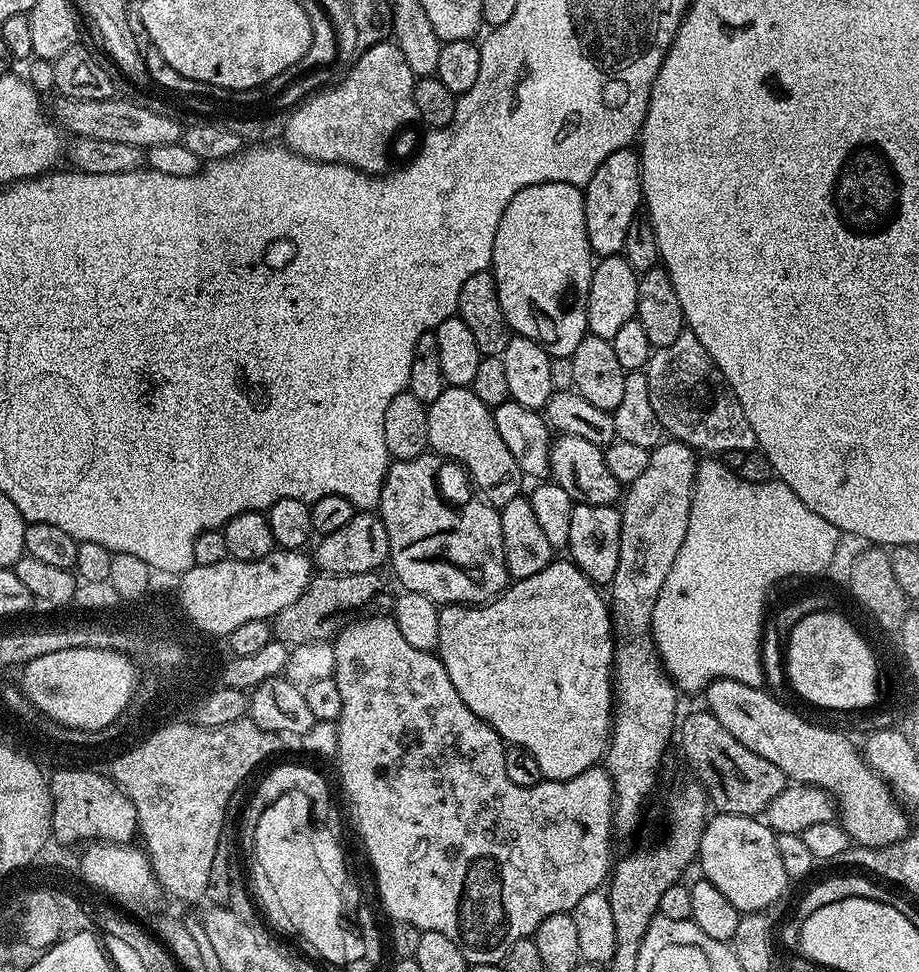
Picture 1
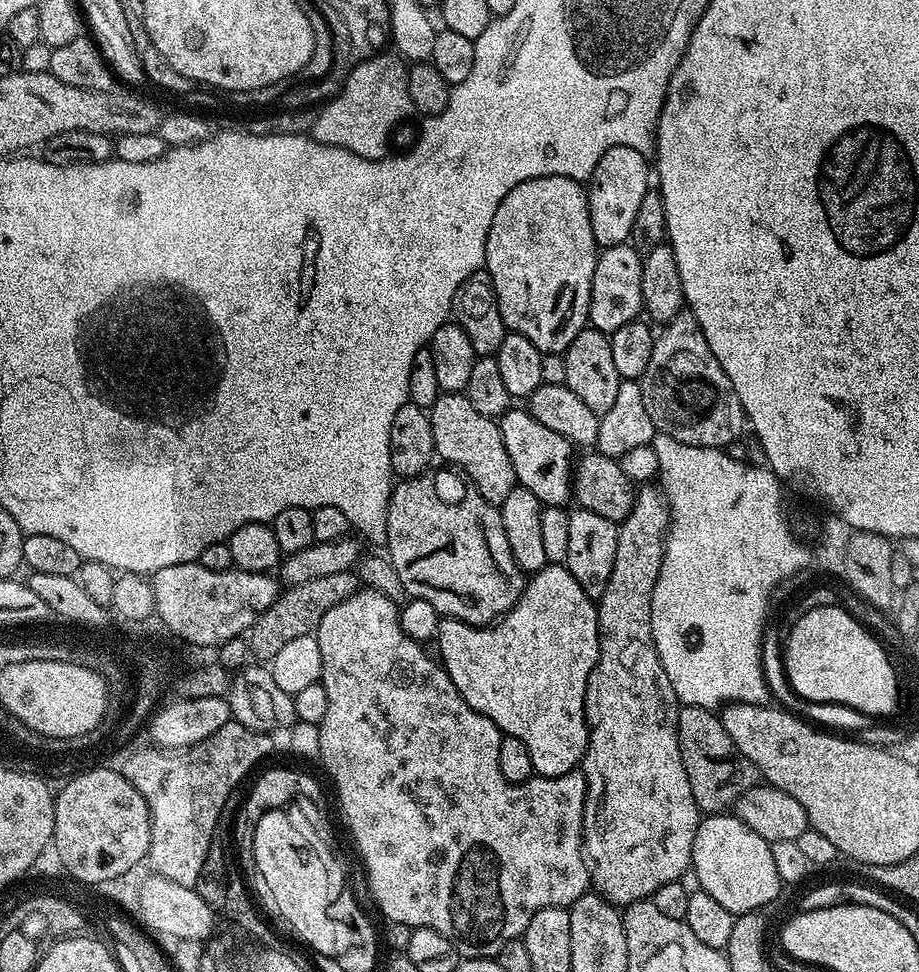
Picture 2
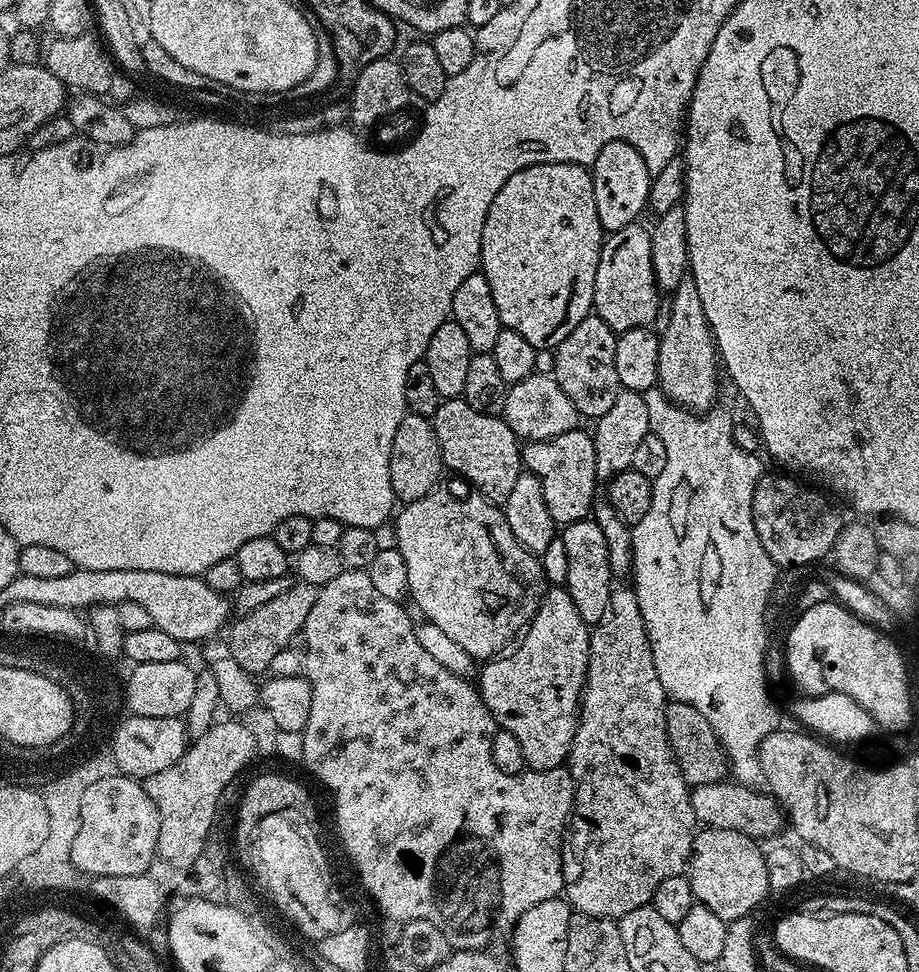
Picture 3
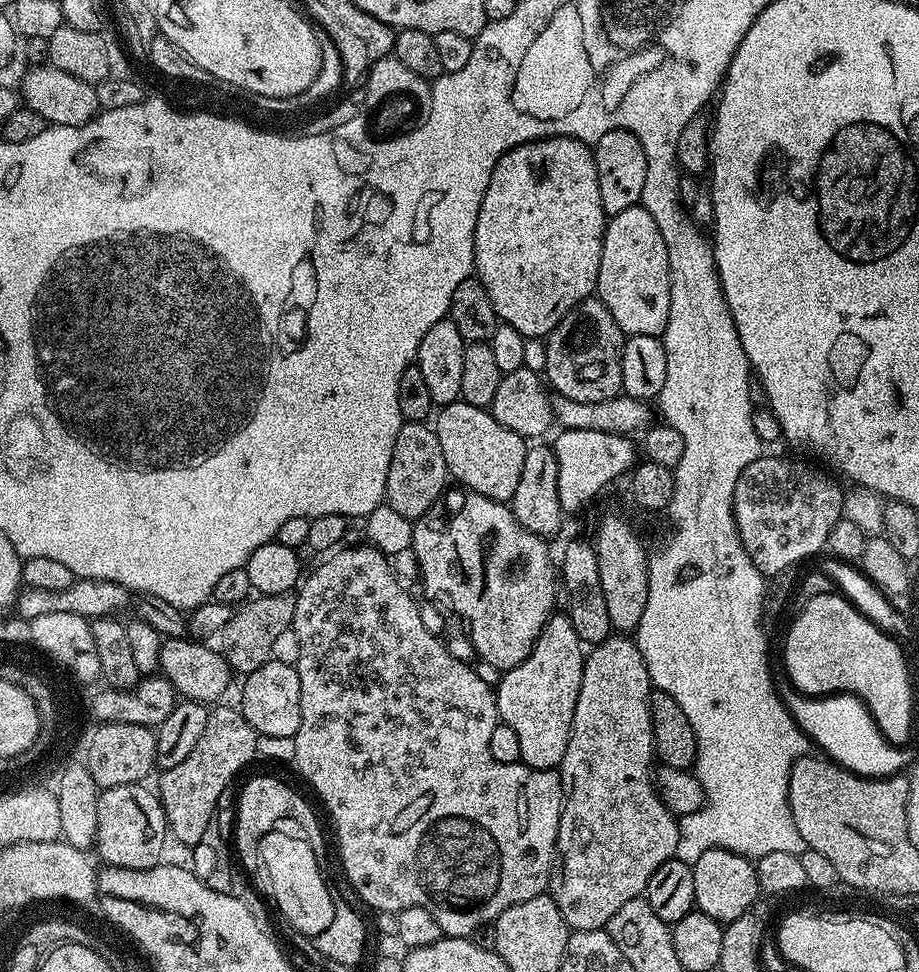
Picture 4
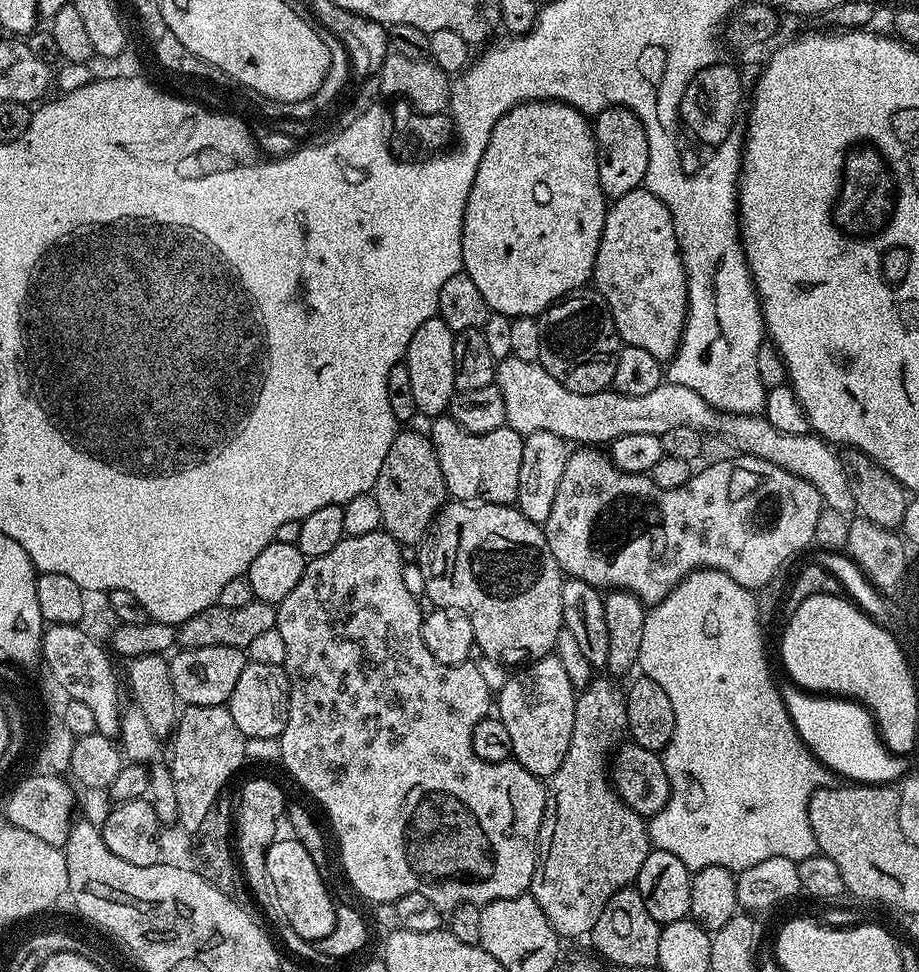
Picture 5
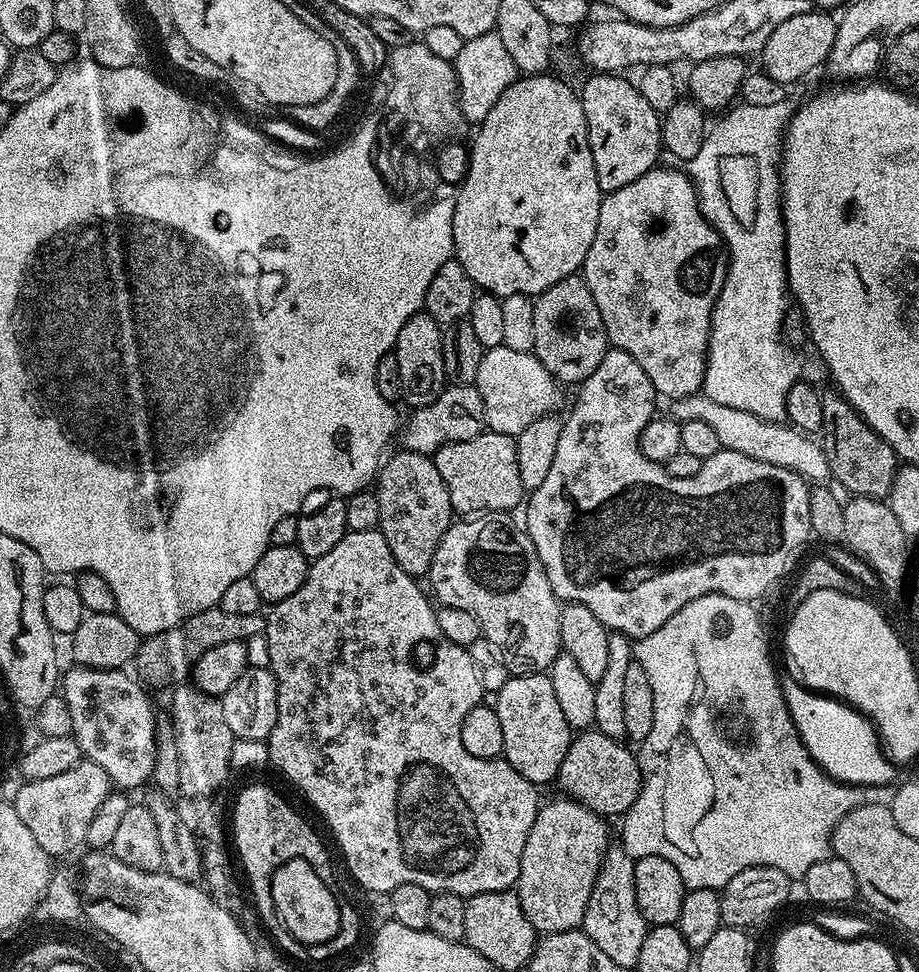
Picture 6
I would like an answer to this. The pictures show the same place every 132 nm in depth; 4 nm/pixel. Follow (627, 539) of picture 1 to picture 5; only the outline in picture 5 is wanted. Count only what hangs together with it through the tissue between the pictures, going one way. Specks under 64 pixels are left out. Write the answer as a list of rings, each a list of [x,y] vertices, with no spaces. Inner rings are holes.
[[[593,679],[577,695],[574,734],[570,734],[566,758],[562,758],[562,766],[558,766],[546,784],[548,805],[544,811],[544,827],[540,829],[542,855],[532,879],[530,895],[534,902],[538,902],[538,906],[542,906],[542,914],[546,914],[550,926],[554,926],[562,938],[587,937],[594,922],[598,922],[598,914],[602,914],[606,902],[615,897],[619,888],[627,888],[635,881],[638,870],[642,870],[642,862],[646,862],[650,851],[645,817],[639,816],[630,810],[630,806],[626,806],[626,802],[622,802],[610,779],[610,757],[621,743],[620,732],[621,736],[627,733],[628,718],[625,693],[616,685],[619,683],[615,679],[607,679]]]

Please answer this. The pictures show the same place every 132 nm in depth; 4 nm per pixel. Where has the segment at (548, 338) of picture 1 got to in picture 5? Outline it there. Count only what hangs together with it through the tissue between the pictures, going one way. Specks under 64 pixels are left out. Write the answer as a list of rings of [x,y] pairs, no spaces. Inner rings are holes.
[[[529,100],[527,104],[514,106],[498,123],[492,127],[490,142],[482,154],[482,162],[478,162],[478,174],[474,178],[474,186],[470,190],[470,198],[466,200],[464,221],[462,222],[462,262],[463,272],[478,286],[482,298],[486,298],[489,309],[501,312],[503,316],[534,316],[539,317],[555,300],[560,300],[566,294],[585,287],[592,280],[592,271],[596,265],[598,246],[604,229],[604,213],[606,197],[600,189],[598,178],[598,162],[596,161],[596,137],[589,117],[562,104],[559,100]]]

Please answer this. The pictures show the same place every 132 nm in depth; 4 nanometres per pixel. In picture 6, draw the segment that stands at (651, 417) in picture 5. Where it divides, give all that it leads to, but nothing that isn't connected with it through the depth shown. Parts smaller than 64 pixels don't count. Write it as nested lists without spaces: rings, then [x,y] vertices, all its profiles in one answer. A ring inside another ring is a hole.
[[[504,344],[485,351],[474,387],[482,394],[484,423],[491,431],[518,437],[530,422],[555,413],[560,404],[561,385],[542,366],[542,362],[532,352],[510,350]],[[703,394],[671,401],[670,407],[672,407],[671,415],[681,422],[685,420],[707,422],[714,430],[714,434],[718,434],[718,442],[725,452],[746,454],[746,458],[758,458],[758,462],[770,462],[770,466],[782,466],[786,470],[797,472],[808,482],[824,482],[829,479],[826,454],[823,453],[821,441],[798,431],[786,422],[764,420],[759,414],[748,412],[744,408],[722,406],[722,402],[714,402],[714,398]]]

